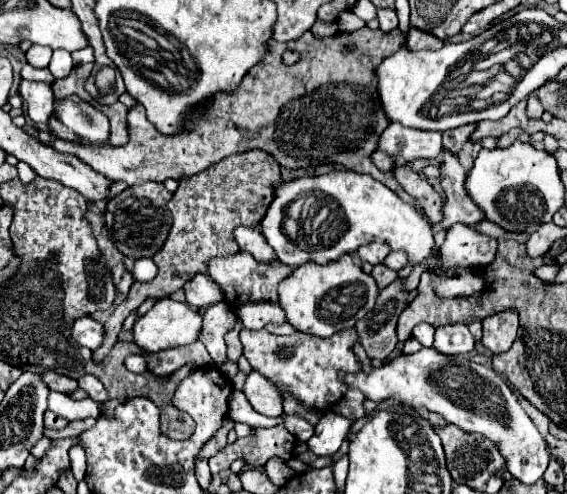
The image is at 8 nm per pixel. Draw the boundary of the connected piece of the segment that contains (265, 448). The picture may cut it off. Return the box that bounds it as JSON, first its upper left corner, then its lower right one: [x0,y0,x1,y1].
[209,424,297,472]

